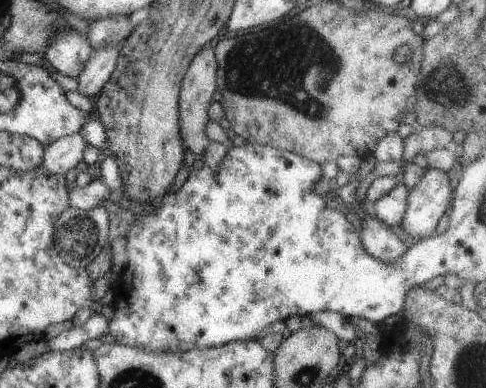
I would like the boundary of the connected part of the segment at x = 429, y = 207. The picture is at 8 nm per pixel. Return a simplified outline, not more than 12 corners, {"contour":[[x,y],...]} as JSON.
{"contour":[[427,166],[408,192],[399,226],[434,234],[449,209],[447,173]]}

